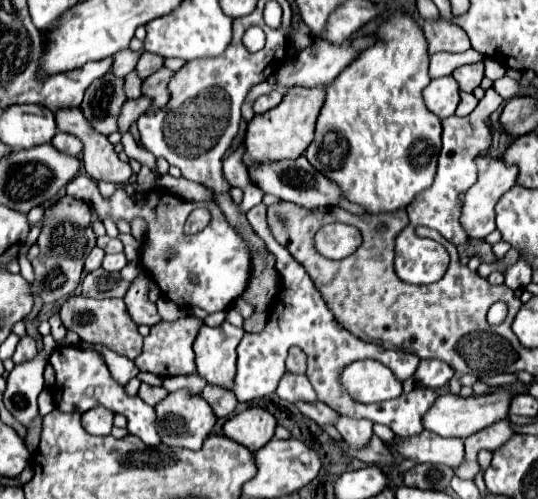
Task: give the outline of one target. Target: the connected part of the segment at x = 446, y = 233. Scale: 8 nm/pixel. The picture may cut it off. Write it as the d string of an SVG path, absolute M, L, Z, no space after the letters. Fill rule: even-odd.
M489 88L483 96L483 100L479 100L477 108L465 116L465 118L457 118L457 116L449 116L443 120L443 148L439 154L439 166L437 166L437 176L435 182L429 190L421 192L415 202L411 202L411 206L407 206L407 214L409 214L409 224L413 224L413 228L418 226L427 226L437 230L443 238L447 238L449 242L453 242L455 246L467 244L469 236L463 230L463 224L459 222L459 214L461 214L461 194L467 192L479 176L479 168L475 164L475 158L481 156L483 152L489 150L493 134L489 128L489 116L491 112L495 112L501 106L501 98L499 94Z

